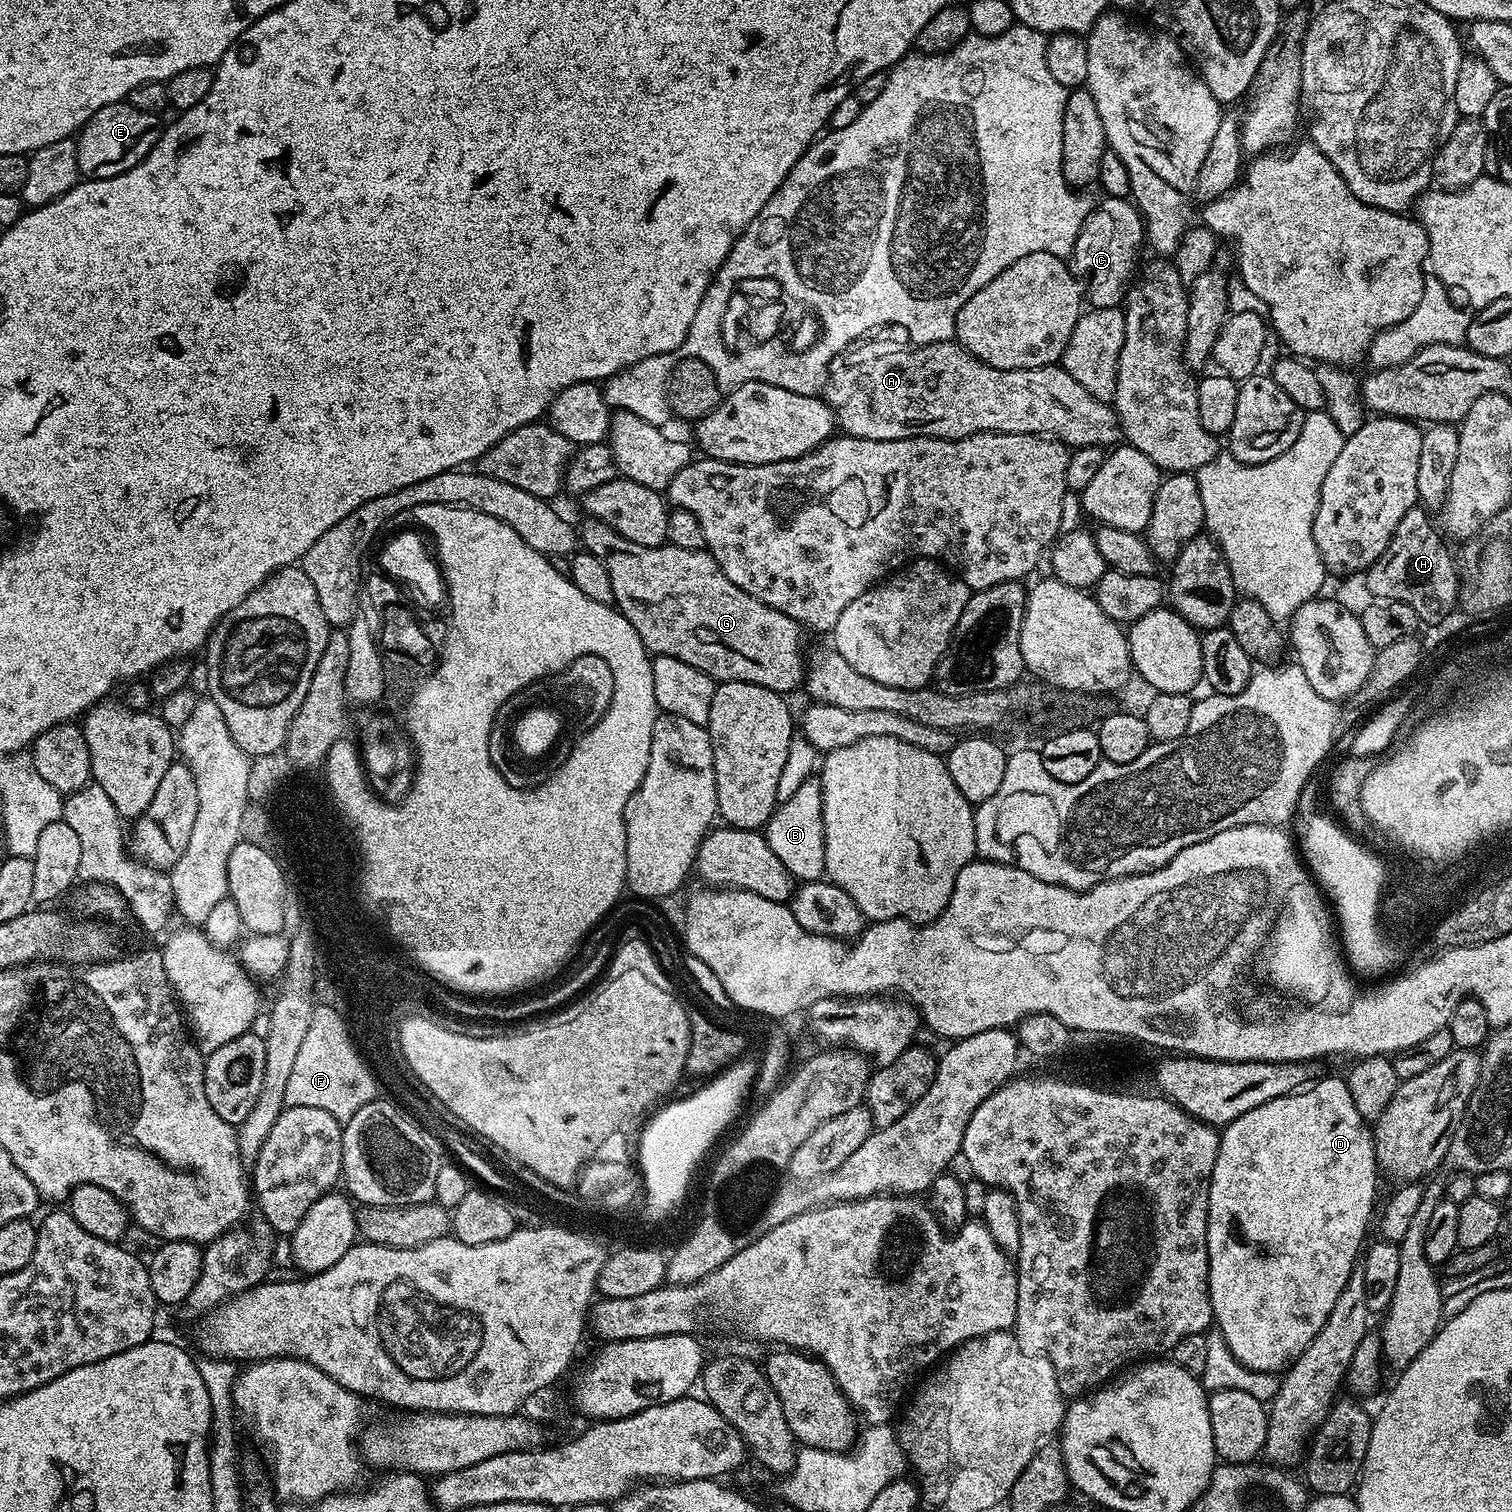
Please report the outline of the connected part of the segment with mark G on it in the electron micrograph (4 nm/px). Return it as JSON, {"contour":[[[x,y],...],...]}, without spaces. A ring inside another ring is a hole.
{"contour":[[[588,518],[585,521],[585,524],[578,528],[579,543],[582,545],[583,551],[594,554],[594,558],[598,558],[598,562],[602,562],[602,566],[606,566],[606,570],[610,570],[610,586],[614,586],[615,607],[620,609],[620,613],[624,615],[626,622],[630,622],[630,626],[634,626],[634,630],[638,630],[638,638],[642,638],[644,647],[652,656],[678,658],[682,662],[686,662],[686,666],[694,666],[698,670],[702,670],[717,682],[726,680],[754,682],[758,686],[766,686],[766,690],[774,690],[781,694],[789,694],[788,692],[794,691],[799,684],[801,687],[806,676],[806,656],[805,653],[800,653],[801,624],[794,618],[766,606],[758,598],[746,594],[746,590],[738,590],[738,586],[734,586],[734,582],[730,582],[730,578],[726,578],[726,574],[722,574],[718,562],[708,551],[686,550],[667,542],[658,545],[656,548],[638,546],[638,542],[630,542],[630,538],[622,538],[622,534],[618,534],[618,530],[606,526],[604,520]]]}

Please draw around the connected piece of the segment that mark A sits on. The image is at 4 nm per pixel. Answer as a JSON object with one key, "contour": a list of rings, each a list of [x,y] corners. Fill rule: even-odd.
{"contour":[[[865,339],[847,350],[839,352],[829,362],[822,381],[822,399],[832,408],[832,414],[836,417],[839,431],[845,436],[857,436],[863,440],[905,440],[911,436],[932,436],[935,440],[961,440],[967,436],[977,436],[979,432],[1005,432],[1006,434],[1045,436],[1053,440],[1061,440],[1062,443],[1072,448],[1081,448],[1082,446],[1104,448],[1105,446],[1115,445],[1121,439],[1120,420],[1116,416],[1115,407],[1109,401],[1094,398],[1094,394],[1090,394],[1090,390],[1086,390],[1086,386],[1074,382],[1074,378],[1070,378],[1070,374],[1059,363],[1047,364],[1041,368],[1002,370],[982,362],[977,356],[970,354],[956,342],[921,344],[913,347],[911,349],[913,352],[903,352],[902,349],[895,348],[888,340],[867,340]]]}

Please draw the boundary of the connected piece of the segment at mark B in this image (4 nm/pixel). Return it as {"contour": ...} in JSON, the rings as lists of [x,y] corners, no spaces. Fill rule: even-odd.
{"contour":[[[811,778],[802,783],[790,798],[776,805],[762,835],[768,841],[770,850],[778,857],[778,862],[786,866],[793,881],[818,880],[825,875],[824,870],[824,819],[822,818],[822,794],[820,781]]]}

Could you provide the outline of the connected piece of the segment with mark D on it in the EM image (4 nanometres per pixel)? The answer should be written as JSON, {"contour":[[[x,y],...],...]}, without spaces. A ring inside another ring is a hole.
{"contour":[[[1328,1076],[1314,1084],[1242,1114],[1242,1118],[1230,1122],[1219,1133],[1220,1149],[1208,1191],[1208,1297],[1212,1303],[1212,1319],[1226,1346],[1238,1362],[1252,1371],[1279,1373],[1292,1365],[1310,1342],[1314,1342],[1330,1310],[1334,1310],[1334,1302],[1338,1302],[1338,1294],[1342,1294],[1352,1269],[1361,1259],[1366,1244],[1364,1235],[1368,1232],[1368,1223],[1374,1220],[1372,1206],[1376,1202],[1378,1165],[1373,1133],[1358,1110],[1354,1110],[1354,1098],[1350,1098],[1348,1085],[1341,1077],[1339,1080],[1336,1076]]]}

